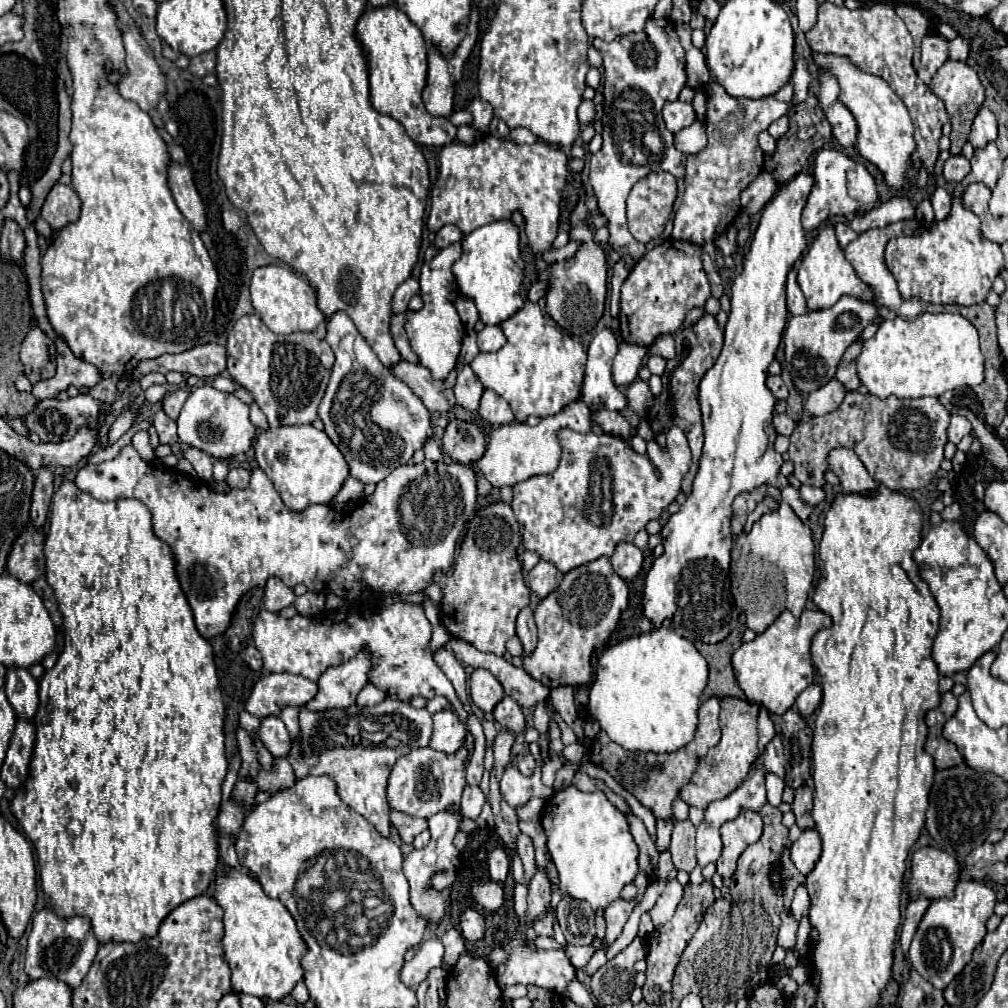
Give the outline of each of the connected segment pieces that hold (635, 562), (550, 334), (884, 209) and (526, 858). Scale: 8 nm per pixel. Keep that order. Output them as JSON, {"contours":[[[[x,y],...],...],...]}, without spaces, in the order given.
{"contours":[[[[618,543],[614,555],[610,557],[610,561],[612,561],[614,571],[616,571],[624,581],[632,581],[632,579],[638,575],[638,571],[642,569],[644,555],[642,555],[642,551],[640,551],[636,545],[632,545],[632,543]]],[[[524,303],[524,307],[500,327],[508,339],[506,345],[496,353],[478,353],[470,367],[484,389],[492,389],[508,401],[518,421],[526,421],[528,415],[556,415],[582,397],[586,351],[580,341],[564,335],[548,321],[538,303]]],[[[892,197],[888,203],[854,217],[852,221],[848,221],[842,215],[832,215],[828,217],[828,223],[844,223],[848,225],[852,231],[856,233],[864,233],[868,229],[876,229],[876,227],[886,227],[894,221],[902,221],[912,219],[914,217],[914,207],[910,205],[910,201],[906,197]]],[[[518,835],[518,855],[524,863],[524,875],[526,875],[526,883],[530,881],[530,877],[534,875],[534,869],[536,869],[536,863],[534,863],[534,847],[532,847],[532,841],[526,837],[526,835]]]]}

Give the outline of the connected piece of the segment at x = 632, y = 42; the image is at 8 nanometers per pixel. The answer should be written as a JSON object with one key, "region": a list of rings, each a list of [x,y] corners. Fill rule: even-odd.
{"region":[[[670,19],[646,21],[642,33],[628,33],[610,43],[594,39],[592,45],[600,51],[604,59],[604,117],[602,117],[602,149],[592,155],[588,187],[598,199],[598,209],[608,217],[610,247],[620,255],[630,255],[640,259],[652,245],[638,243],[626,223],[626,199],[640,179],[652,171],[668,171],[678,179],[678,195],[684,187],[684,163],[686,155],[674,149],[674,135],[666,129],[662,121],[662,107],[668,101],[676,101],[678,93],[686,85],[686,57],[680,45],[678,33]],[[646,131],[658,131],[662,139],[662,149],[658,153],[650,151],[644,143]]]}

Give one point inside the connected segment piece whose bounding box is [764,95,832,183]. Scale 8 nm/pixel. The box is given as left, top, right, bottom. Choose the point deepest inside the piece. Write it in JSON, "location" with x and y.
{"location":[809,131]}

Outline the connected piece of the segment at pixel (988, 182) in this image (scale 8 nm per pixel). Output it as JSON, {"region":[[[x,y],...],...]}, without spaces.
{"region":[[[990,141],[986,147],[976,149],[974,157],[972,157],[972,171],[970,175],[960,183],[960,187],[956,187],[954,197],[952,197],[952,213],[948,219],[940,221],[940,223],[932,223],[932,227],[922,233],[922,235],[894,237],[888,241],[886,245],[886,265],[890,269],[890,273],[894,275],[898,289],[905,299],[918,297],[926,303],[956,303],[956,305],[974,305],[974,303],[982,303],[988,295],[988,291],[992,289],[992,281],[994,277],[1002,271],[1004,267],[1004,257],[1000,251],[998,243],[992,243],[988,239],[982,237],[980,233],[980,219],[974,213],[968,213],[962,203],[960,203],[960,195],[966,189],[968,183],[972,181],[980,181],[986,187],[994,187],[998,177],[1002,171],[1002,159],[998,155],[998,147],[994,141]]]}

